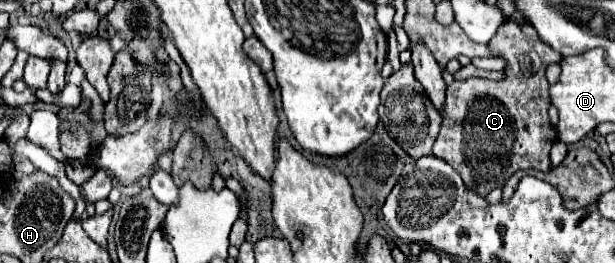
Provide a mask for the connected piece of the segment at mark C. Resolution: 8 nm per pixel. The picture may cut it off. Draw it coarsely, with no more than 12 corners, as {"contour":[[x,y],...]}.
{"contour":[[512,19],[488,43],[504,79],[454,81],[432,155],[486,197],[548,173],[546,67]]}

